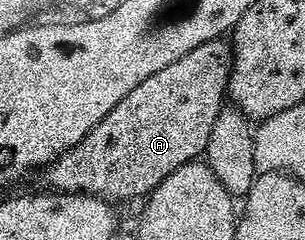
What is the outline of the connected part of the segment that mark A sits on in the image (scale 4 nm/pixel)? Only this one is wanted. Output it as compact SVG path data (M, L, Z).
M221 39L190 51L178 63L158 71L158 75L150 75L78 147L66 151L43 170L47 188L57 193L86 193L113 202L147 198L174 171L199 162L207 154L214 123L218 123L218 115L226 107L233 68L233 46Z

